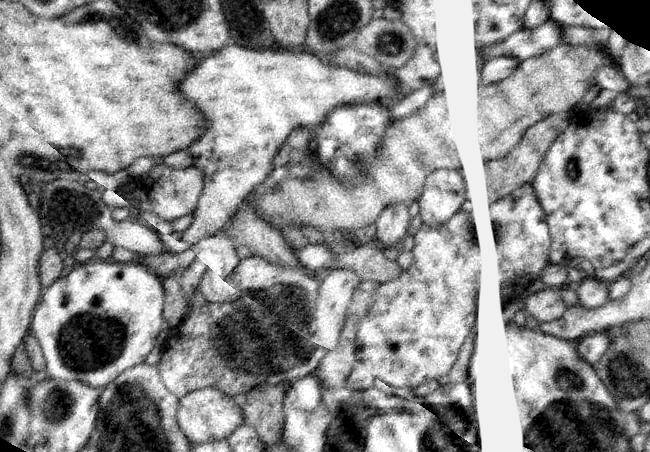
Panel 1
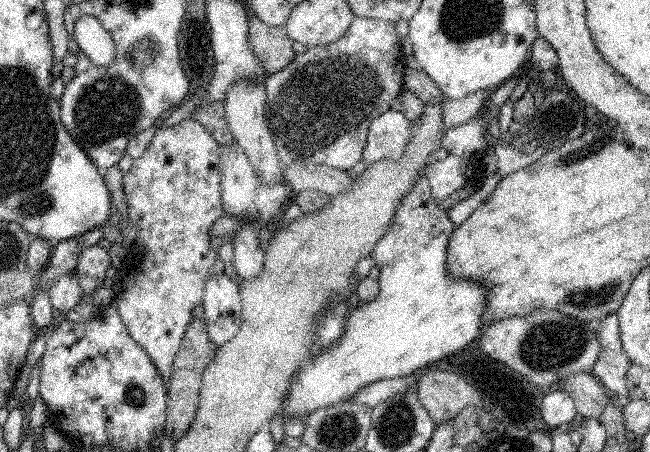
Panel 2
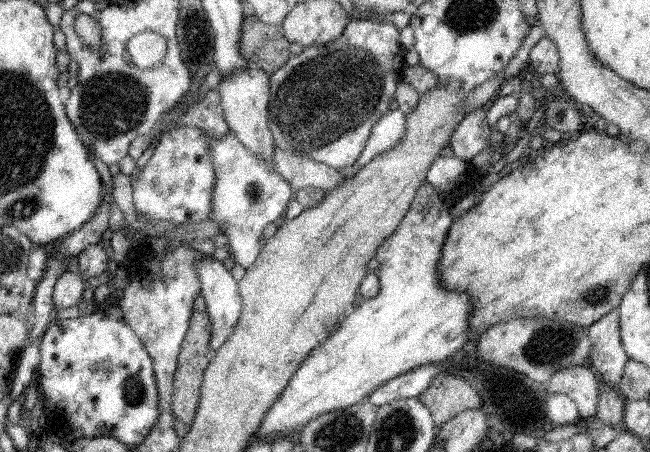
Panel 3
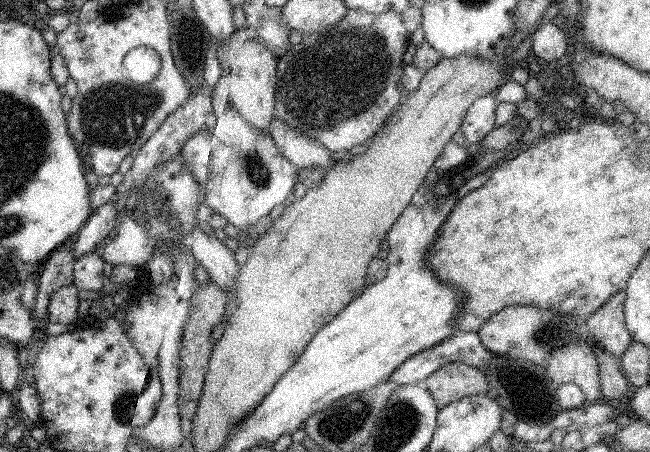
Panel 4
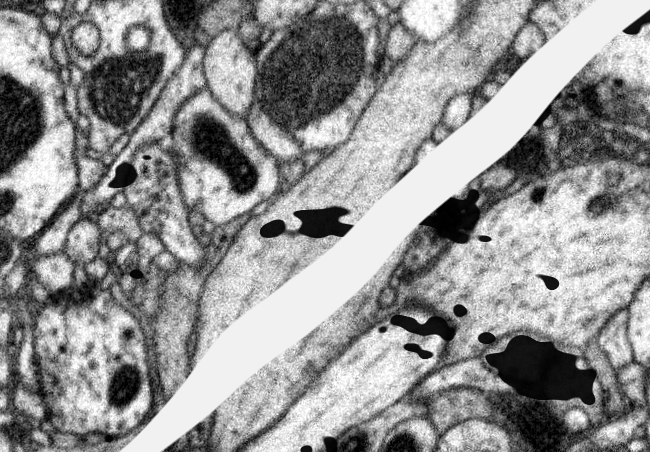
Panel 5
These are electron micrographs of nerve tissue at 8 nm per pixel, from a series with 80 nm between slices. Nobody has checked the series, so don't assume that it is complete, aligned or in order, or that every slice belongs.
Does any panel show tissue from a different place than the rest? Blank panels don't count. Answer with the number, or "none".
none

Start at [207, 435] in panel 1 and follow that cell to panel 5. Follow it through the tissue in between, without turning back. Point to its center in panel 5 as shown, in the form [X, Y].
[279, 6]

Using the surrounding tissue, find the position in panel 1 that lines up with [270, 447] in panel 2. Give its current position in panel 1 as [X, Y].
[492, 57]

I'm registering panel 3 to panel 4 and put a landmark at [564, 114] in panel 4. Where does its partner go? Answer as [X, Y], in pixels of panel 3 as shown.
[559, 129]

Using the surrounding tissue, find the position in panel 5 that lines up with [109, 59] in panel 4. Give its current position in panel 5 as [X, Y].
[106, 36]

